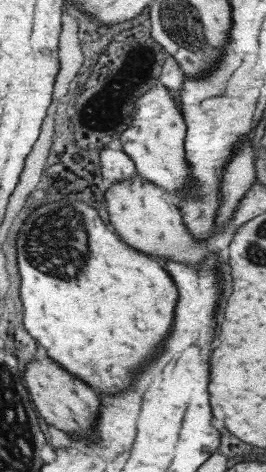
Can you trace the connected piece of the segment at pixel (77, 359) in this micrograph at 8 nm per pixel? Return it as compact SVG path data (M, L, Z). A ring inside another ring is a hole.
M65 197L53 202L42 204L33 209L26 219L22 222L16 239L16 257L18 273L20 274L20 300L24 307L23 325L26 332L42 347L45 347L48 357L58 363L62 369L66 369L72 377L80 378L89 386L110 393L116 393L120 389L126 389L130 383L130 377L156 353L160 343L168 337L172 319L176 313L178 305L178 288L160 261L152 256L146 255L140 250L134 249L131 245L124 243L116 233L108 229L108 225L100 219L98 210L94 209L88 202L74 199L74 197Z

